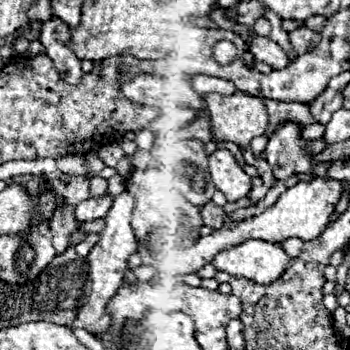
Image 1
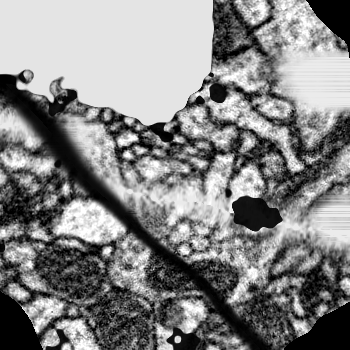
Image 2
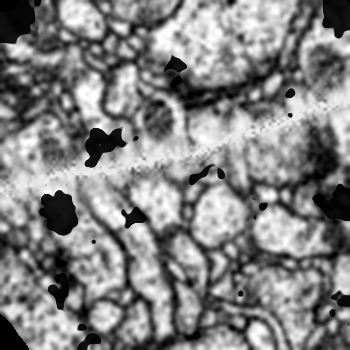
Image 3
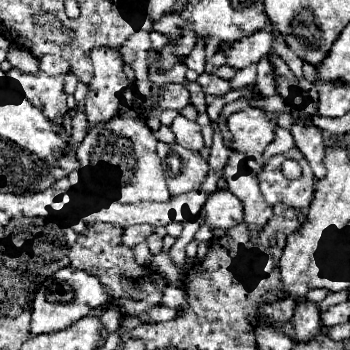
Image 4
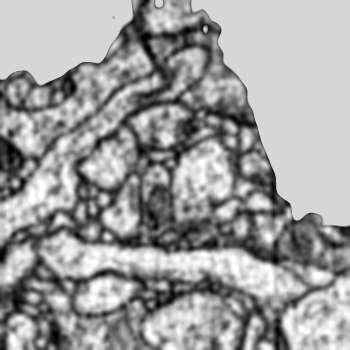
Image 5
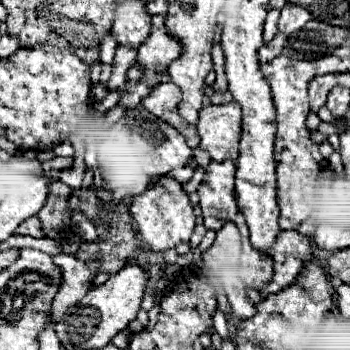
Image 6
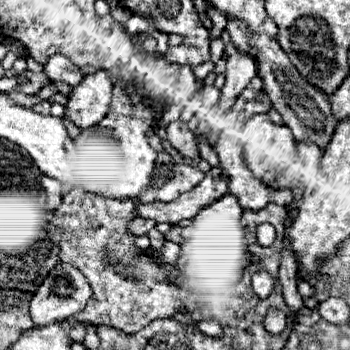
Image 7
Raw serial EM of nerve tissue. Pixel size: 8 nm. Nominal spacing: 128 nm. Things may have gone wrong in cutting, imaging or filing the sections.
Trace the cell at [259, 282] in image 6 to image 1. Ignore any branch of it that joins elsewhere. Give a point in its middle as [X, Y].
[150, 91]

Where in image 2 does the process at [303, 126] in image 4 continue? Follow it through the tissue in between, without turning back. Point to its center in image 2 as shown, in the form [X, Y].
[279, 110]

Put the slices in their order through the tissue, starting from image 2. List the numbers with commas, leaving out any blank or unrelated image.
2, 7, 4, 1, 5, 6, 3

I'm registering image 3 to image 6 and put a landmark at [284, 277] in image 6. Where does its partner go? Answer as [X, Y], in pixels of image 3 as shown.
[160, 321]

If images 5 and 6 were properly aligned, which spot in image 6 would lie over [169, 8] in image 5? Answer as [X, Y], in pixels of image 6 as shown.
[311, 270]

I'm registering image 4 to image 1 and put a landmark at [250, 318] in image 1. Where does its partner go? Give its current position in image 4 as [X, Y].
[57, 49]

